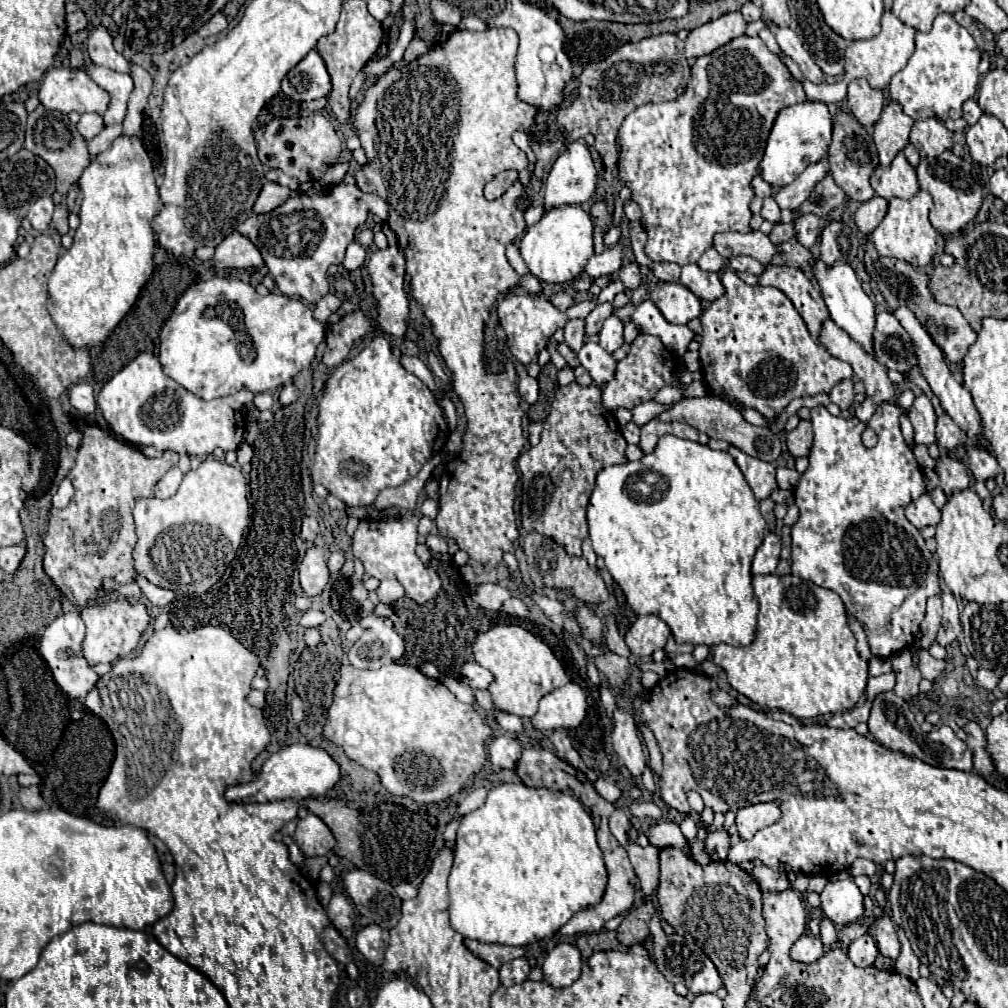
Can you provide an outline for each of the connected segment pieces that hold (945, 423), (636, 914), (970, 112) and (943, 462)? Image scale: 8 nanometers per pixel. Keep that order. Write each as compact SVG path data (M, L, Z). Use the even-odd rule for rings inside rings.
M947 413L937 417L937 445L945 451L955 451L963 445L963 431Z
M643 901L639 907L633 907L623 917L623 923L617 929L617 939L623 945L641 943L645 937L649 937L649 921L653 913L655 913L653 901Z
M975 99L965 101L965 105L963 105L963 119L965 119L969 125L975 125L981 115L983 115L983 111L981 111L981 107L977 105Z
M949 455L939 459L937 473L939 473L939 479L941 479L941 489L945 491L947 497L969 487L969 477L967 477L965 467Z

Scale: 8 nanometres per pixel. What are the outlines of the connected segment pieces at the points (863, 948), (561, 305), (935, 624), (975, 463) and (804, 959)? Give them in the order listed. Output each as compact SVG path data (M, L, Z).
M865 933L863 937L855 939L849 945L849 957L857 967L869 967L875 963L877 959L877 943L873 941L873 937L869 933Z
M553 293L551 297L549 297L549 301L557 307L557 309L561 309L561 311L565 311L567 307L571 307L573 303L575 303L575 299L573 299L573 295L571 293Z
M933 595L927 599L927 615L923 619L923 637L919 641L915 641L915 645L927 649L929 643L935 639L937 629L941 623L941 595Z
M971 445L967 449L967 459L969 459L969 469L971 469L971 473L973 473L973 477L977 481L985 481L989 477L997 477L999 471L1001 471L997 459L985 447Z
M805 933L791 949L791 957L795 961L801 961L801 963L813 963L817 961L819 957L823 955L823 943L821 943L821 937L815 937L811 933Z

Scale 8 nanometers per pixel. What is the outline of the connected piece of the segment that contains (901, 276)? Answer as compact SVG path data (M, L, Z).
M871 239L865 241L863 249L865 249L865 259L863 259L865 269L867 269L869 277L875 281L875 285L881 291L889 309L895 311L897 307L909 307L913 311L913 315L917 315L917 319L921 321L925 331L931 335L931 339L941 347L945 359L949 363L961 363L977 337L975 331L971 331L965 317L961 315L961 311L957 307L943 305L933 299L933 293L929 291L929 275L925 271L919 271L911 263L877 255L875 247L871 245Z

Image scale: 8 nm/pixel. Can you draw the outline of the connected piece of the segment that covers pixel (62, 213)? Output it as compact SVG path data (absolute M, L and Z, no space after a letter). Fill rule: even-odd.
M61 205L55 207L55 215L53 215L53 225L57 229L59 235L65 235L69 231L69 225L67 225L67 209L63 209Z

